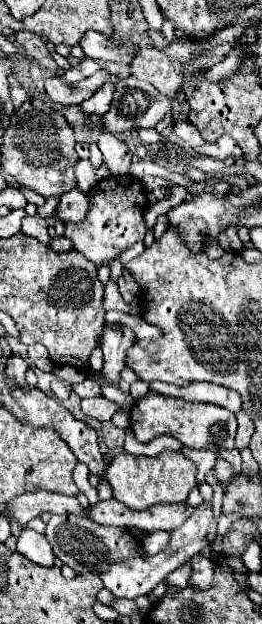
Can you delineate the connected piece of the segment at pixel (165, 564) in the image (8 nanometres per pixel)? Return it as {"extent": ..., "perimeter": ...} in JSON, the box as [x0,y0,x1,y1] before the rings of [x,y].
{"extent":[101,502,217,598],"perimeter":[[[201,502],[195,512],[189,516],[185,524],[181,524],[177,530],[171,532],[169,544],[165,546],[163,552],[151,556],[151,558],[129,558],[121,562],[113,562],[107,572],[101,574],[101,580],[107,590],[111,590],[113,596],[117,598],[137,598],[143,594],[149,594],[159,582],[163,582],[173,570],[177,570],[185,560],[189,560],[193,554],[199,554],[209,542],[213,542],[217,536],[217,520],[211,502]]]}

